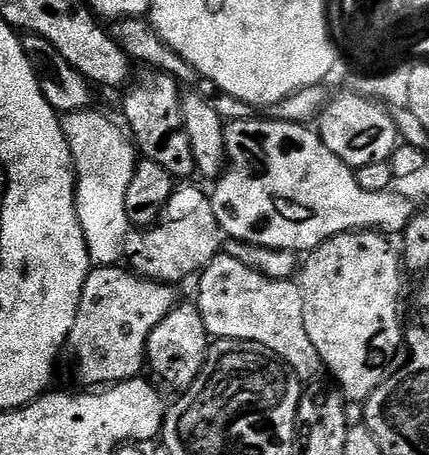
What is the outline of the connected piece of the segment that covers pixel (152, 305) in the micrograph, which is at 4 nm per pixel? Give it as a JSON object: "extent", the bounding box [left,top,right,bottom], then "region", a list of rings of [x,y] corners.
{"extent":[66,265,178,388],"region":[[[119,265],[93,269],[82,288],[82,300],[78,304],[74,328],[70,328],[66,358],[68,354],[68,366],[84,388],[103,388],[137,377],[146,366],[150,332],[154,332],[154,328],[158,328],[158,324],[162,324],[162,320],[166,320],[168,313],[178,305],[175,285],[140,277],[128,268],[120,269]]]}

